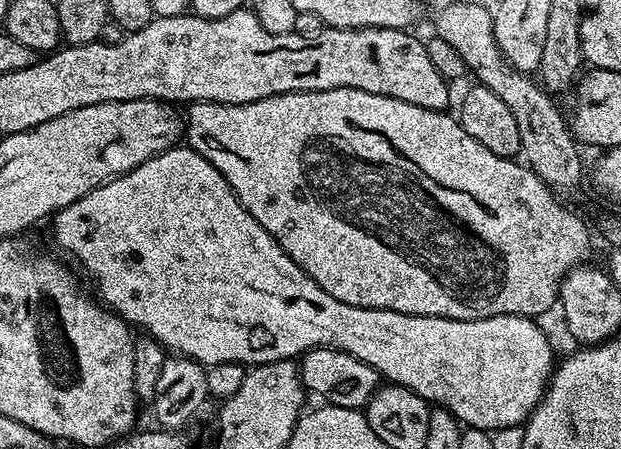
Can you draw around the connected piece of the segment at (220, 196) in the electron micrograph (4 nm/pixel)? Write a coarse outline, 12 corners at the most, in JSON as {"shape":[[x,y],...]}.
{"shape":[[186,145],[58,212],[168,352],[314,347],[496,433],[557,355],[526,315],[345,305]]}

